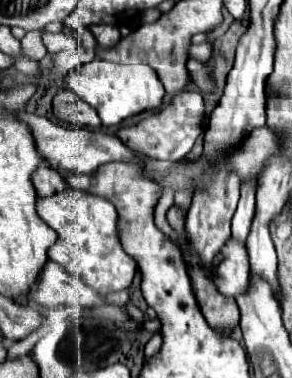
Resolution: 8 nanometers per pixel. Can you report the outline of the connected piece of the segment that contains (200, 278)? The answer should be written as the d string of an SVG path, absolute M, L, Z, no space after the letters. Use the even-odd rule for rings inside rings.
M190 267L186 269L188 269L188 277L192 279L192 287L194 287L194 295L198 299L200 311L206 317L208 325L218 335L230 337L230 333L240 321L236 301L226 299L226 295L218 295L218 287L214 279L206 279L206 275L198 271L198 267L194 267L194 271L190 271Z

